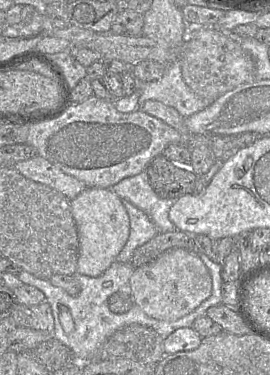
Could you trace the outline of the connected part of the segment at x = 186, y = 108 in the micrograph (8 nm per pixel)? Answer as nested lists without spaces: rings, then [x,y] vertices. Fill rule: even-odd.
[[[179,61],[166,64],[164,74],[158,81],[136,80],[136,91],[139,92],[139,108],[146,101],[155,100],[176,109],[184,118],[209,106],[186,85]]]

